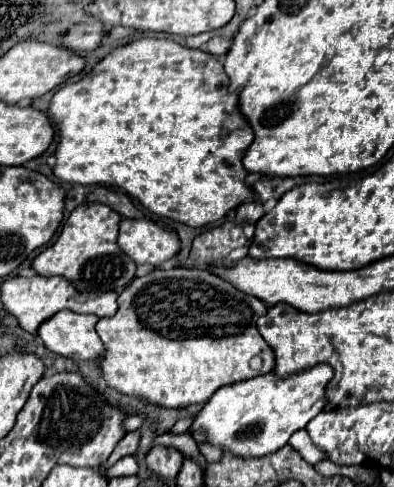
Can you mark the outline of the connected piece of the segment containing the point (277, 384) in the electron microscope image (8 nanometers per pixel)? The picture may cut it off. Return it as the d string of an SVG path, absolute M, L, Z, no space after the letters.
M320 363L320 365L314 365L306 371L302 371L302 373L294 373L292 377L278 377L276 373L268 373L268 375L258 375L258 377L246 379L240 383L226 385L210 397L206 407L194 419L190 431L204 429L210 445L218 445L222 449L228 449L238 457L264 457L264 455L274 453L276 449L284 447L294 431L304 429L324 409L326 385L330 383L332 377L334 377L334 371L330 369L330 365Z

